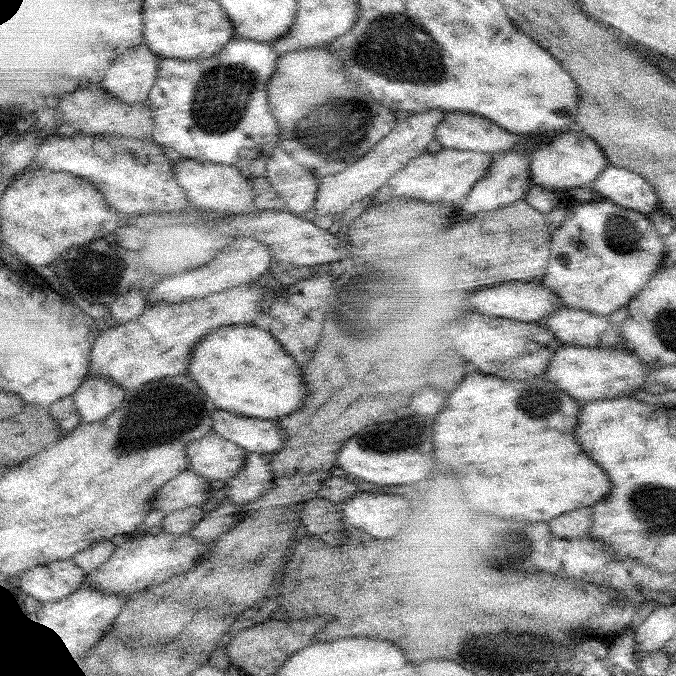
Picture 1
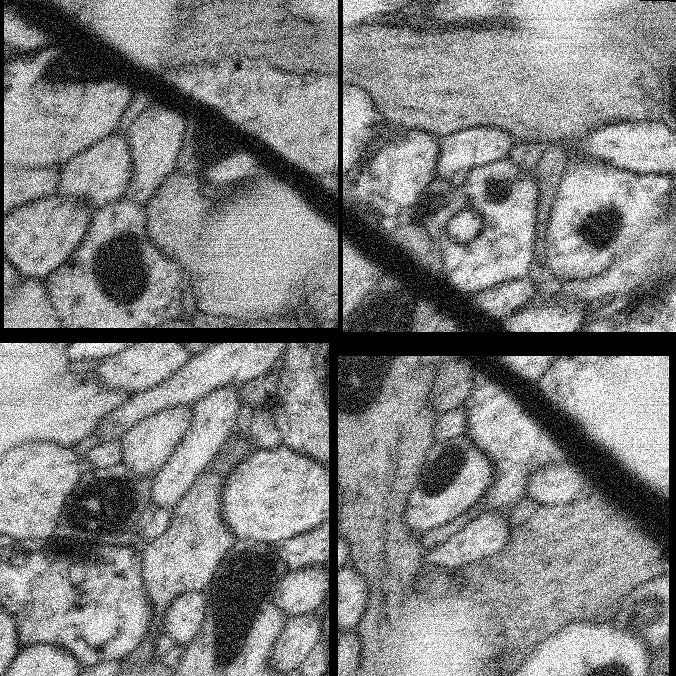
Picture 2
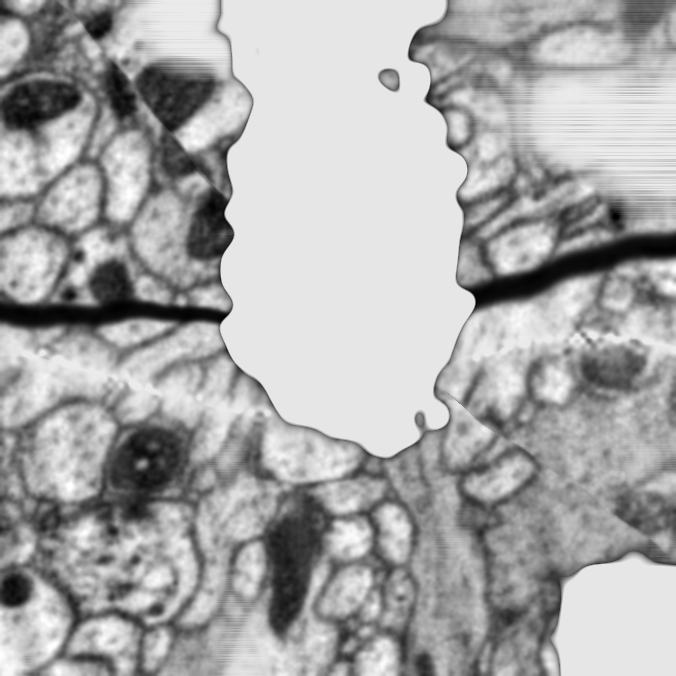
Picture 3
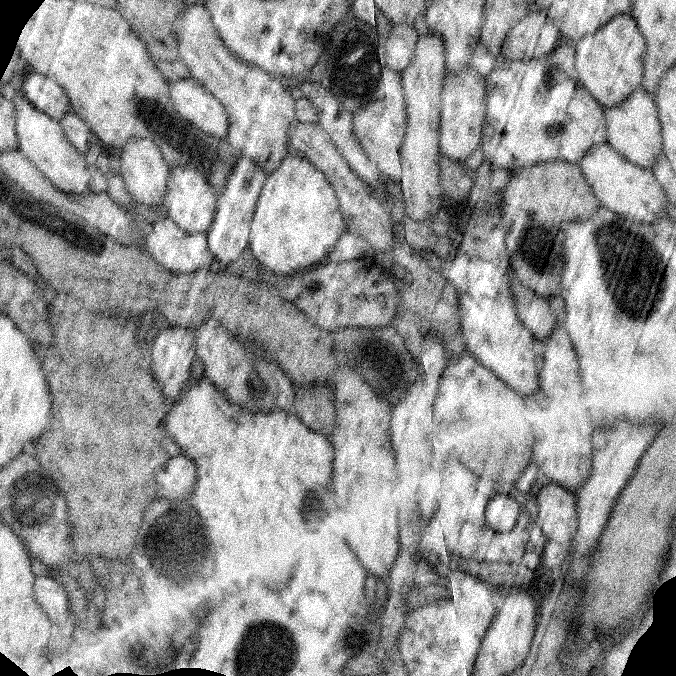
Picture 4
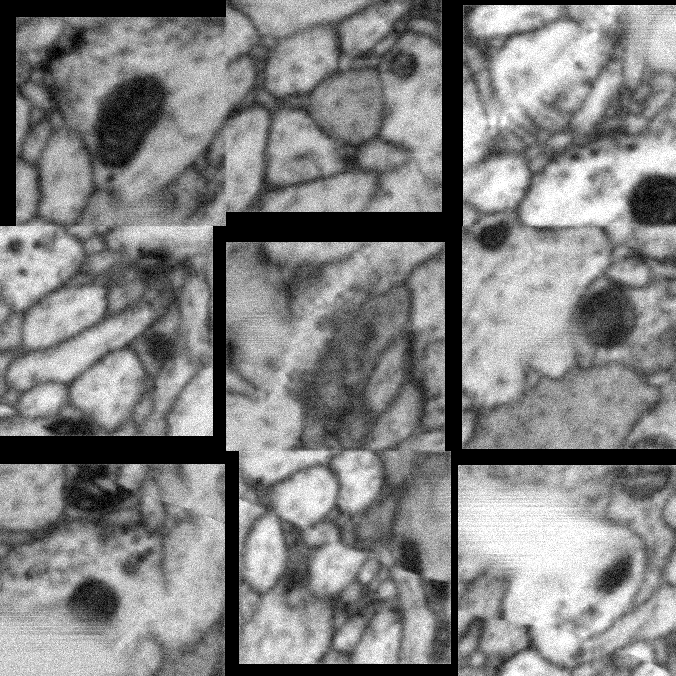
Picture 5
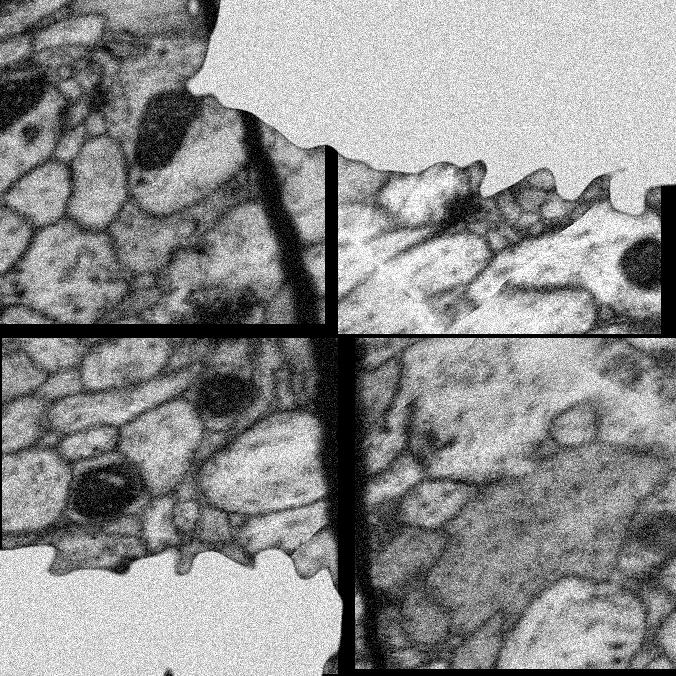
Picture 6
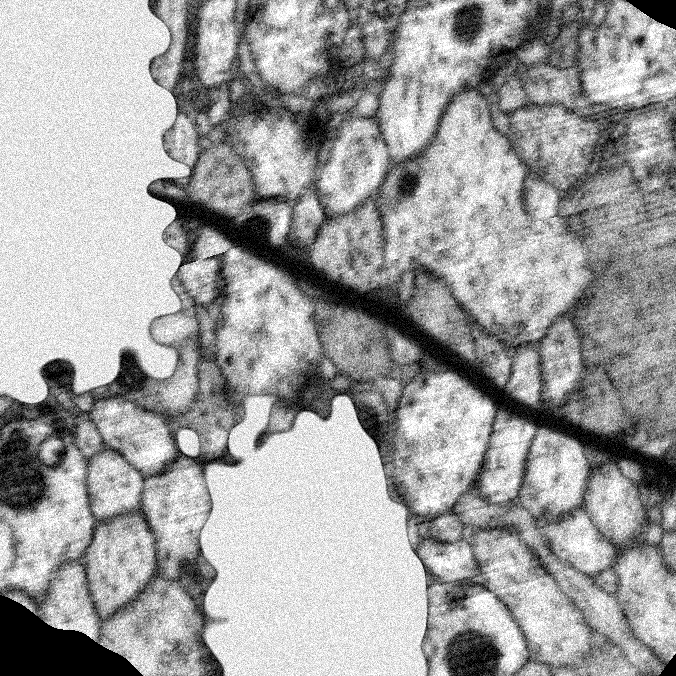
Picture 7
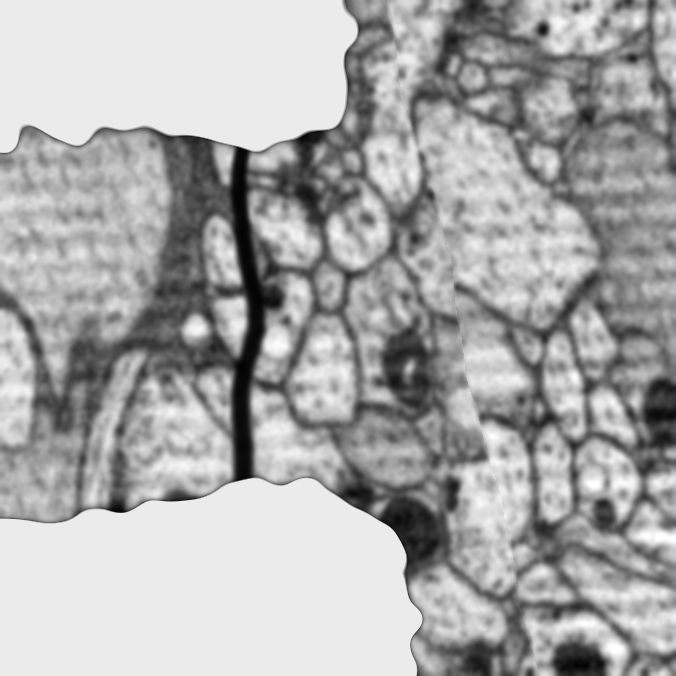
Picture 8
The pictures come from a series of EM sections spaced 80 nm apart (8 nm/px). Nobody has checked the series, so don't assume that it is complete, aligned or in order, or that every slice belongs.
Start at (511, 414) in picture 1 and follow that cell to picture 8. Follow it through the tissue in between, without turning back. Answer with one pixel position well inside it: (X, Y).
(473, 216)

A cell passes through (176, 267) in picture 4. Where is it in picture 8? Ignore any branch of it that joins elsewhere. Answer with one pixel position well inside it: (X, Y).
(610, 416)

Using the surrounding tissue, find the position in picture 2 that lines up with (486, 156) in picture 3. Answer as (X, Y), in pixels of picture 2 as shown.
(497, 255)

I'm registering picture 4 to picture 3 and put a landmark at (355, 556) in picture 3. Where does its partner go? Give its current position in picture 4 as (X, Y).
(176, 211)

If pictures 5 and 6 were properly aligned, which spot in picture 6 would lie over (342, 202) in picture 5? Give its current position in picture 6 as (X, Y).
(348, 271)

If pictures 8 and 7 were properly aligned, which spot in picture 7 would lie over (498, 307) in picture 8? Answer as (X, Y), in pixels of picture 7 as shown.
(482, 328)

